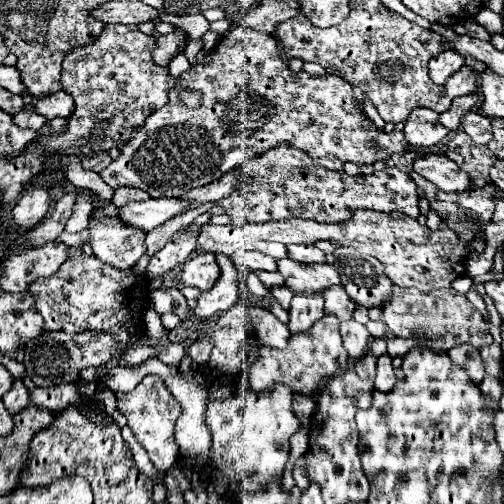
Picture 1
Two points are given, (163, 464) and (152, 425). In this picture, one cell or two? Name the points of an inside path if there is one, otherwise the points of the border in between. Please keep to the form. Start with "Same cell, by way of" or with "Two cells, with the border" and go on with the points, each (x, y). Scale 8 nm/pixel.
Same cell, by way of (160, 445)

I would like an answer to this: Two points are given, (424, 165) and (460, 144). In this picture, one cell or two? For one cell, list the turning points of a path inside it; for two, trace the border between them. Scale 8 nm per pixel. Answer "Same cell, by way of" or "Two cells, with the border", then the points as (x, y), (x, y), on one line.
Two cells, with the border (445, 154), (450, 160), (453, 160), (464, 172), (466, 172), (466, 174), (468, 174), (470, 188)

